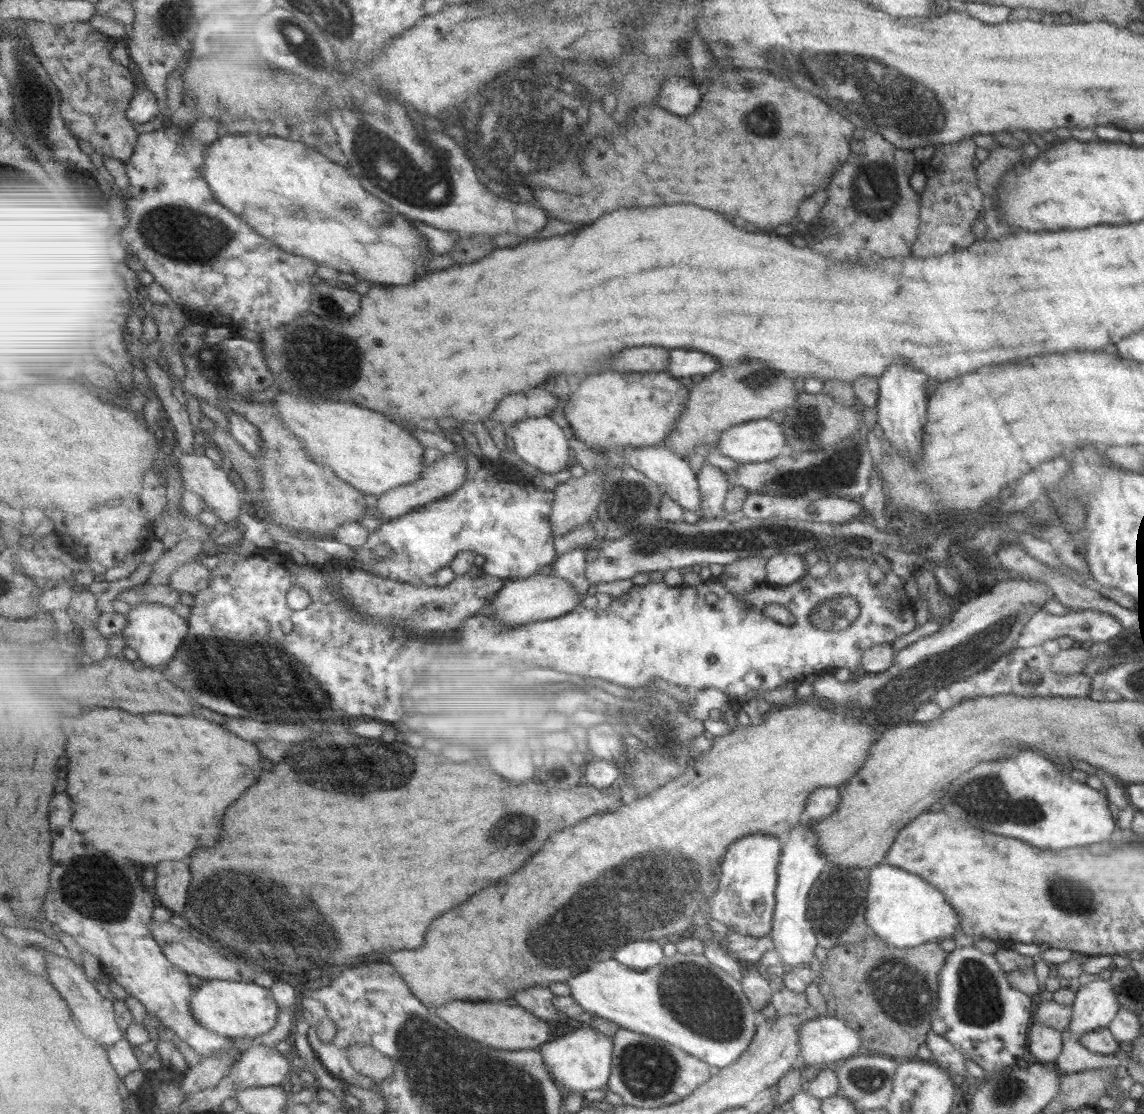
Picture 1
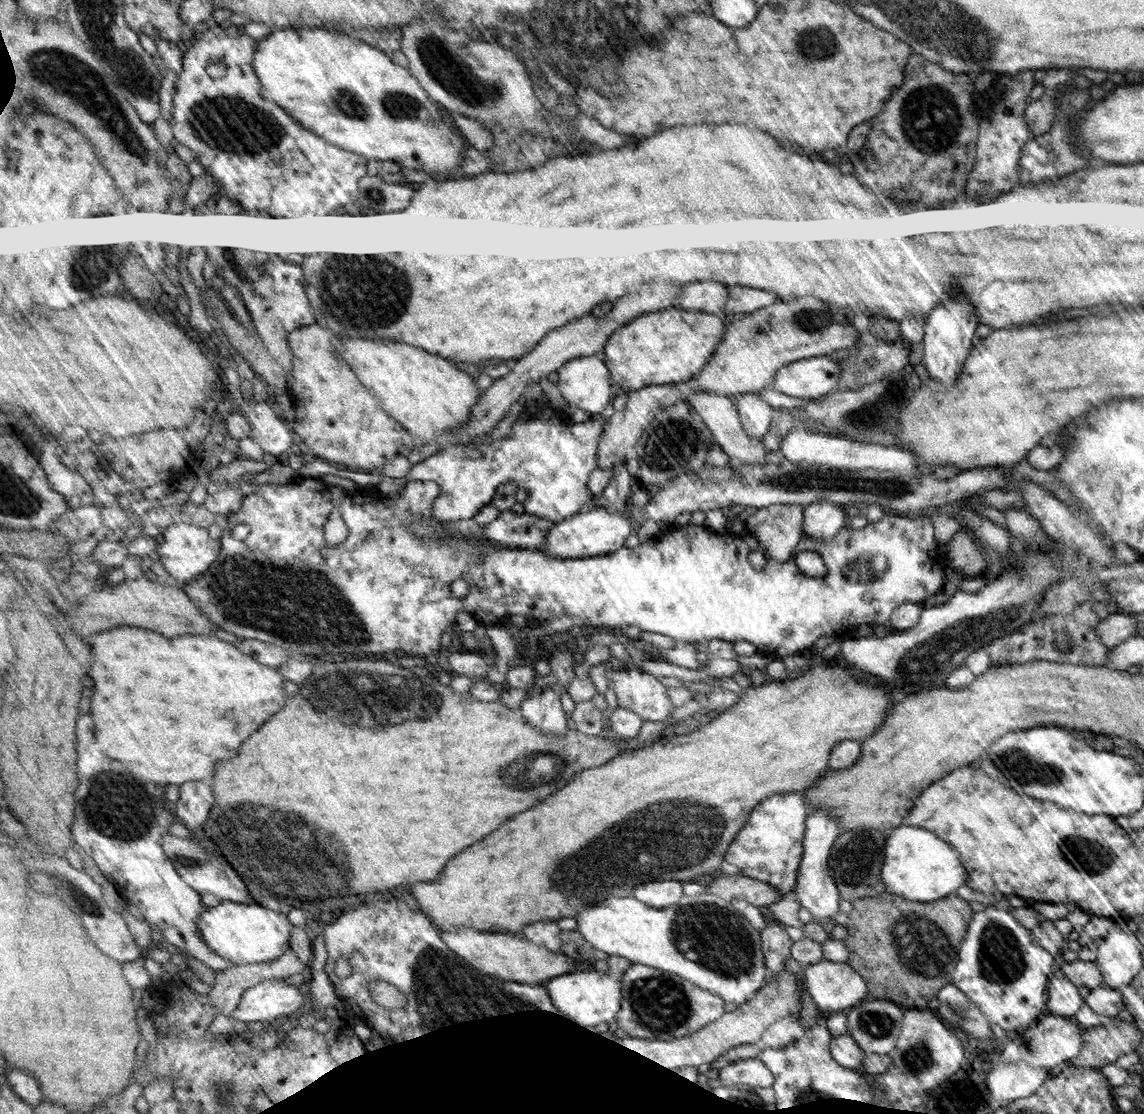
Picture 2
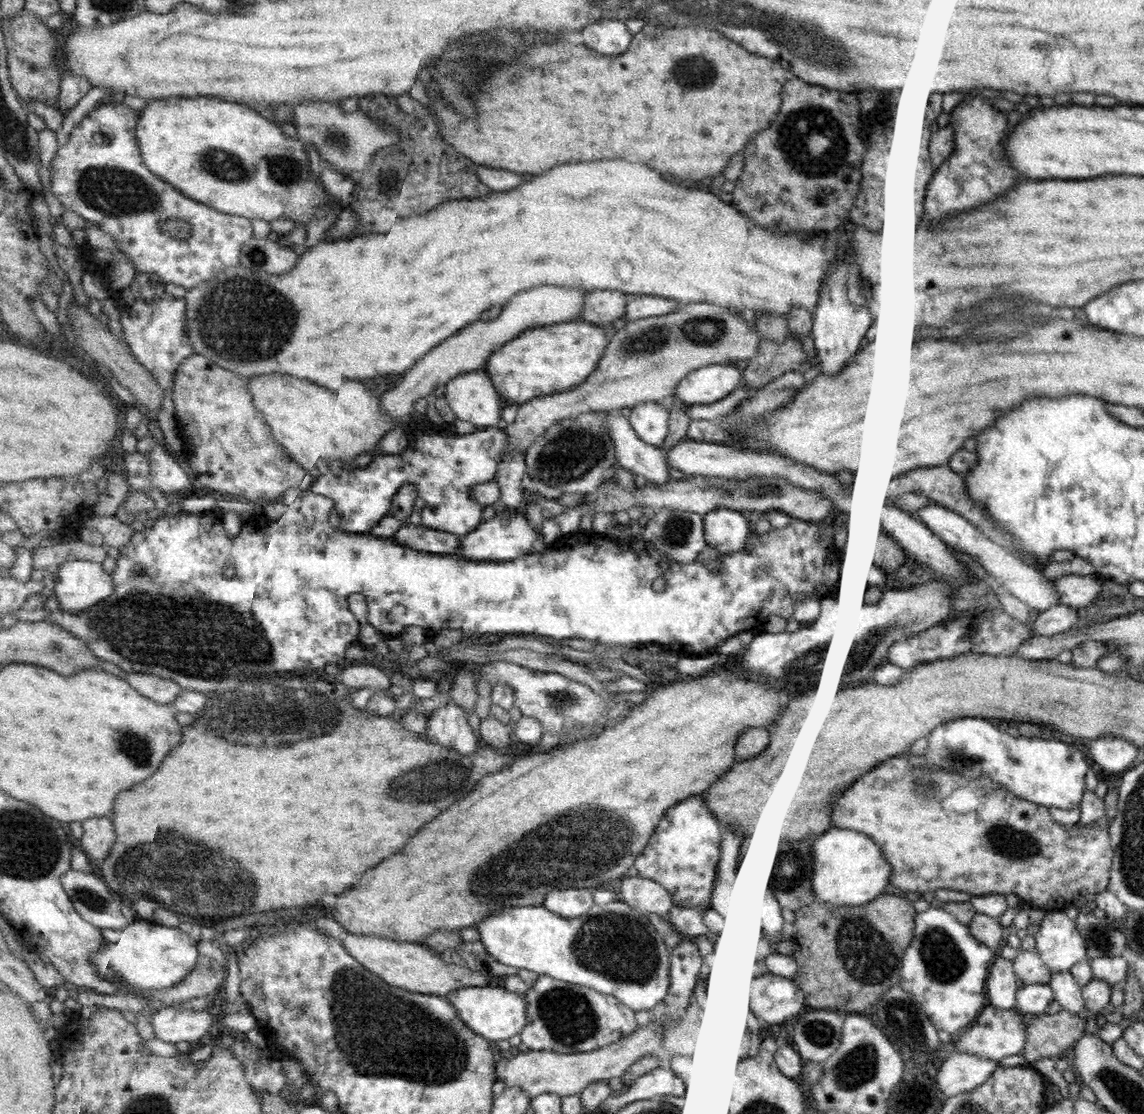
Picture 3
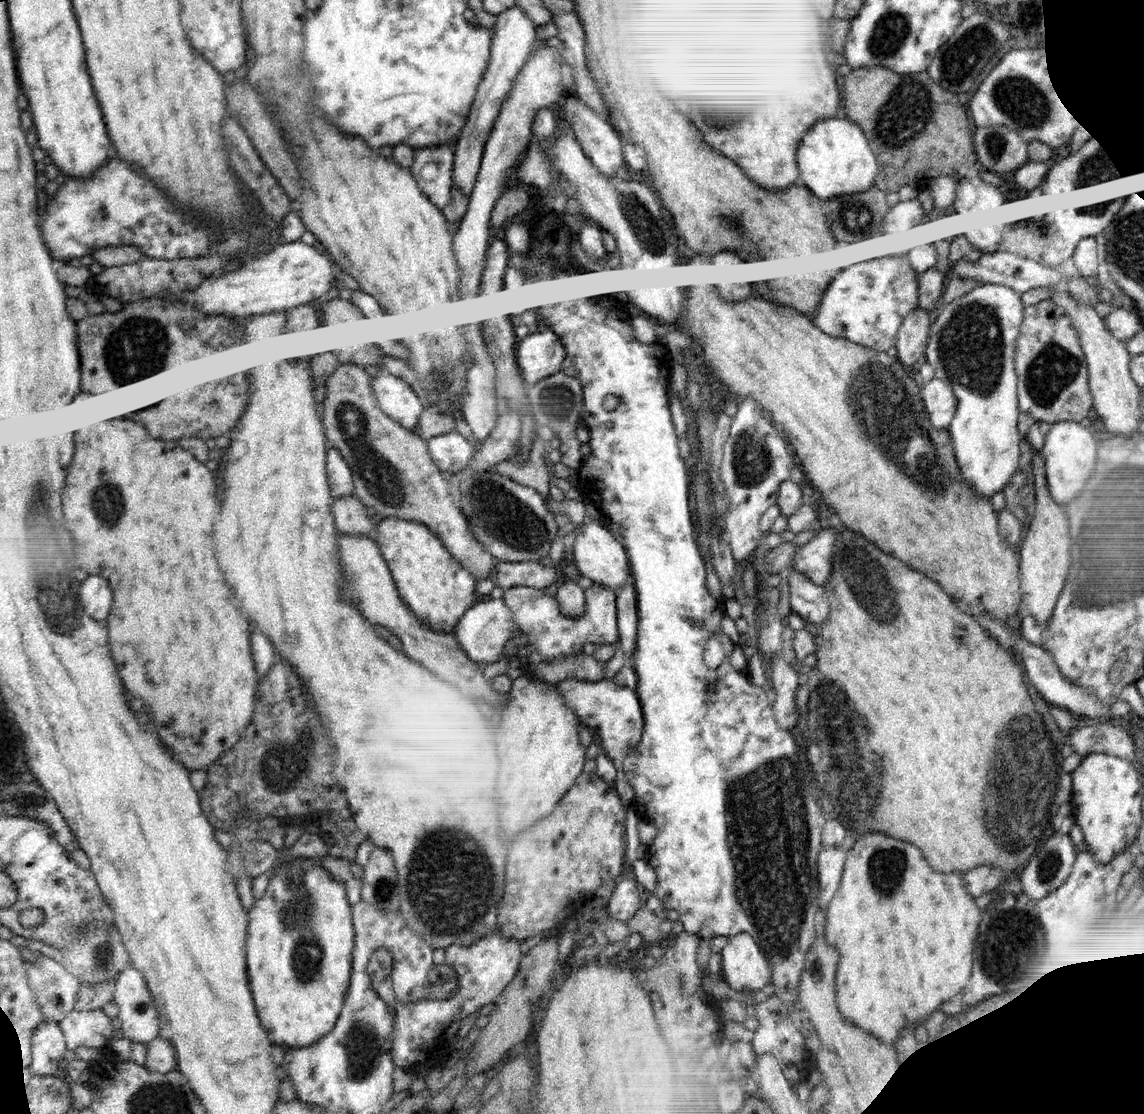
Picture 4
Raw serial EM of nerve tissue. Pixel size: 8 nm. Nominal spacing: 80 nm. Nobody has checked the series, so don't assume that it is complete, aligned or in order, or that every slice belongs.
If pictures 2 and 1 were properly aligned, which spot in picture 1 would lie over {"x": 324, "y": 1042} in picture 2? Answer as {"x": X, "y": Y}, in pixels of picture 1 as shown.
{"x": 309, "y": 1113}

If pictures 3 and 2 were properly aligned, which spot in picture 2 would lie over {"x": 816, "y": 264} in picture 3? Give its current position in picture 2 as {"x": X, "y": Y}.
{"x": 929, "y": 261}

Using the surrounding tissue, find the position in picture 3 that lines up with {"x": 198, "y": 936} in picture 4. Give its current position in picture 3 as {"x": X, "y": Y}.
{"x": 260, "y": 62}

